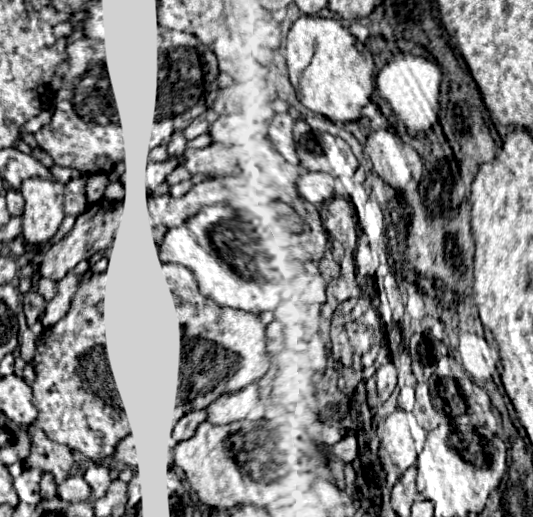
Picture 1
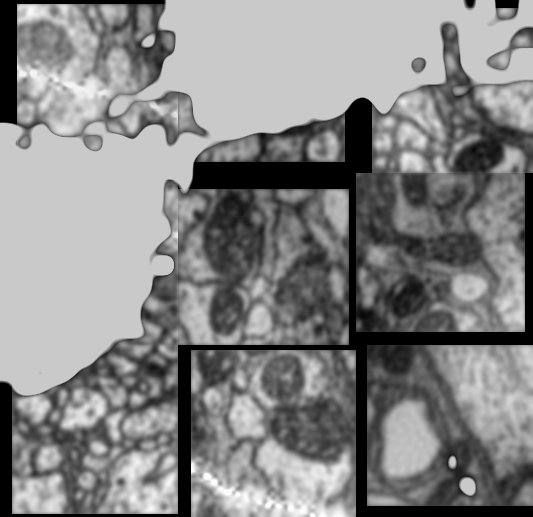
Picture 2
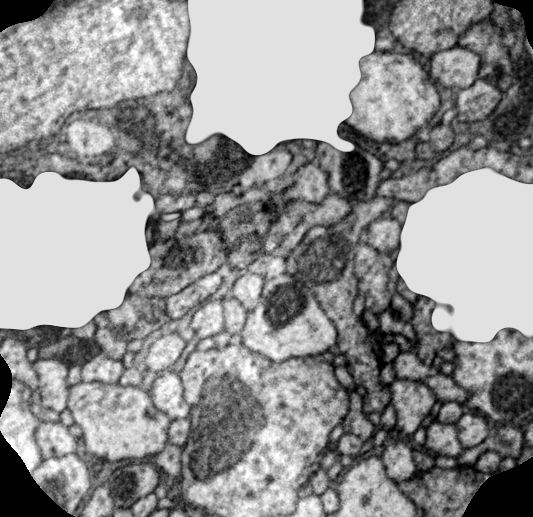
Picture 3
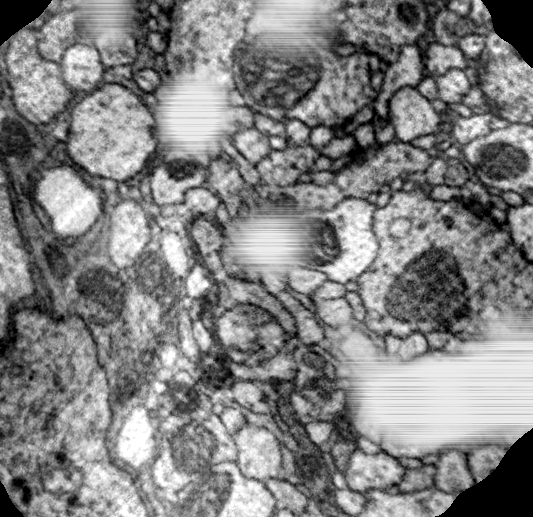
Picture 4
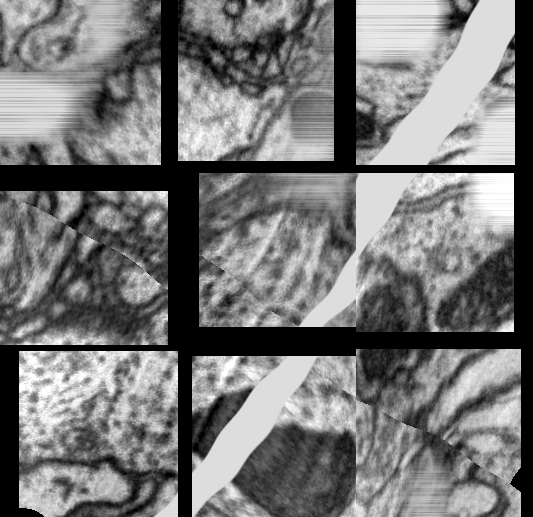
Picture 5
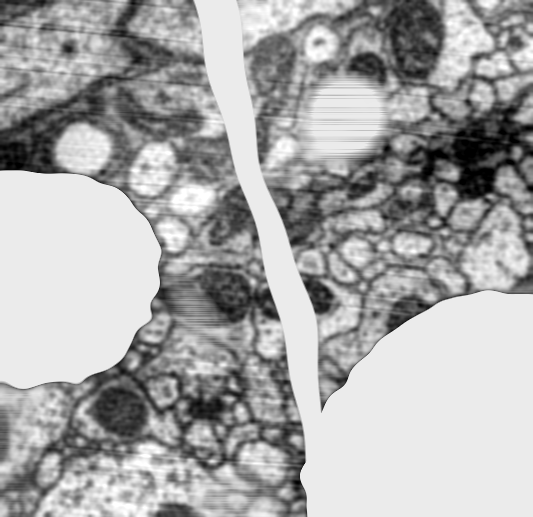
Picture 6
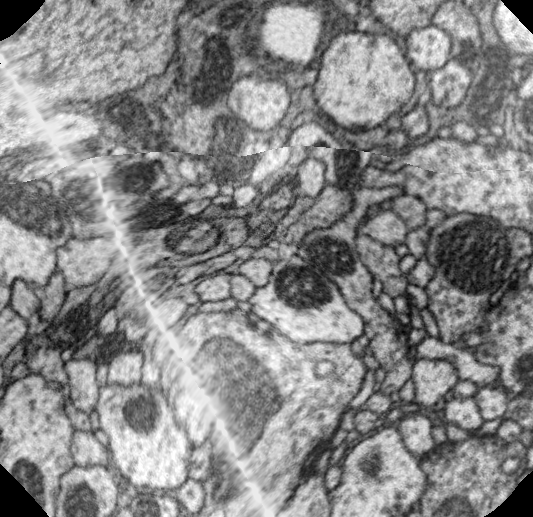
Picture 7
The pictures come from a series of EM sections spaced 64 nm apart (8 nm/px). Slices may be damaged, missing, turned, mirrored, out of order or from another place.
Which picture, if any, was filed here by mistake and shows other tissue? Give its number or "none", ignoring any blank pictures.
5

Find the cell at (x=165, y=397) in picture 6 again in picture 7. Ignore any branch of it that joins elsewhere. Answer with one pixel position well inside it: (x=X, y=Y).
(x=419, y=277)

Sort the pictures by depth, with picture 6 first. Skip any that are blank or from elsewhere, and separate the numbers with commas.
6, 2, 3, 7, 4, 1

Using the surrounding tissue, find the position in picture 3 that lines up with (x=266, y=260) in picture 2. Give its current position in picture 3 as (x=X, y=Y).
(x=283, y=246)

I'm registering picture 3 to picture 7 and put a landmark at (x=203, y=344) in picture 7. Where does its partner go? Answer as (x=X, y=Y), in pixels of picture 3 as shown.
(x=206, y=380)

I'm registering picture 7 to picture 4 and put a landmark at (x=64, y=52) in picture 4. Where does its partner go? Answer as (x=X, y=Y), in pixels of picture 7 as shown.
(x=444, y=26)

